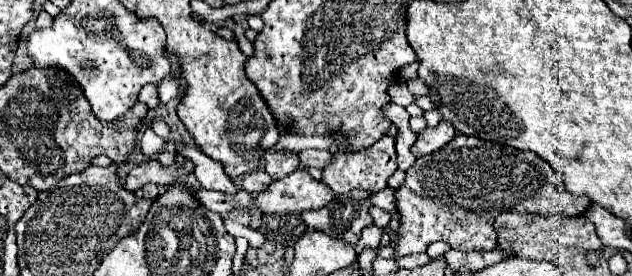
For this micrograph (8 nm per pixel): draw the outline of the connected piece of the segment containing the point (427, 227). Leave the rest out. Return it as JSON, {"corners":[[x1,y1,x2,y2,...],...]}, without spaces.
{"corners":[[458,134,450,144,442,146,438,152,432,152,430,156,422,156,414,162,412,168,406,170,404,184,394,192,396,198,396,212,400,214,400,226,396,234,400,236,394,258,408,256,408,254,420,254,426,252,428,244,432,242,446,242,454,250,494,250,498,246,498,234,492,228,494,216,506,208,506,204,500,204,500,198,494,198,494,192,508,192,512,194,510,208,514,208,520,214,540,214,540,216,580,216,586,212,590,202,586,202,584,196,574,196,566,190,566,184,562,176,546,164,540,156,534,152,520,152,516,148,498,148,496,142,488,142,476,136]]}

